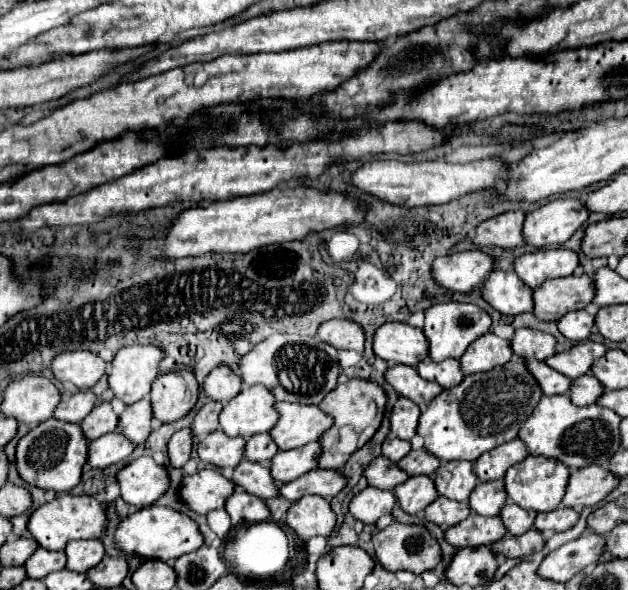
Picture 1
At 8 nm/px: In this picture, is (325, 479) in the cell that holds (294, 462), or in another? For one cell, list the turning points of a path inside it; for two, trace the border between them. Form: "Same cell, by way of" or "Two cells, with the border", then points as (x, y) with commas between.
Two cells, with the border (279, 485), (297, 480), (300, 476), (318, 467)

